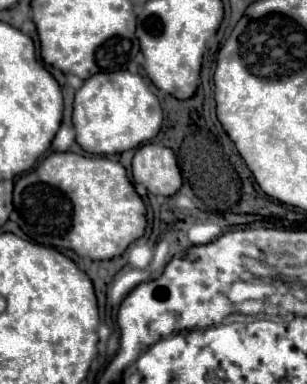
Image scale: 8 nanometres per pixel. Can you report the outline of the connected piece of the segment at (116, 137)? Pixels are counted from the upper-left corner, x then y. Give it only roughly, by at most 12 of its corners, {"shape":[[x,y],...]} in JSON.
{"shape":[[97,73],[73,101],[77,143],[117,155],[163,121],[141,75]]}

